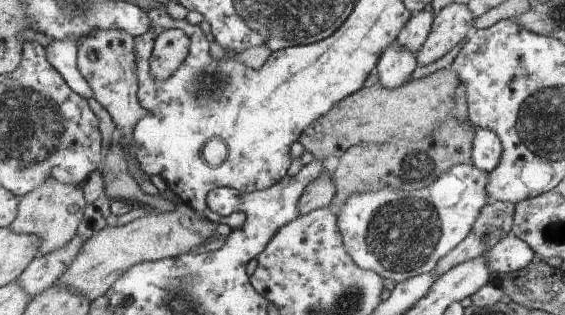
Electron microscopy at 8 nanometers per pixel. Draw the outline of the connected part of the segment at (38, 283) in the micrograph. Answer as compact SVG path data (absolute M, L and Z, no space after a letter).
M75 235L66 245L50 253L39 254L29 267L18 277L17 282L33 297L58 283L60 276L74 261L84 239Z

